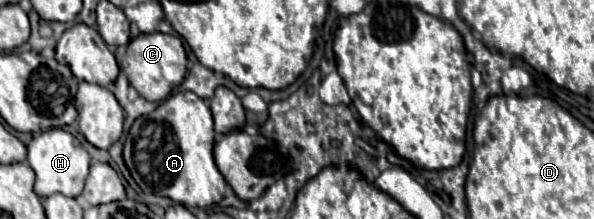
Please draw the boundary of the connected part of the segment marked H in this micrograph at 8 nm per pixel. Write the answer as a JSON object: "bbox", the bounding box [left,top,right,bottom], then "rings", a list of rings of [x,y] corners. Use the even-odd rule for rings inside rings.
{"bbox":[27,129,91,197],"rings":[[[49,129],[43,133],[35,133],[31,143],[27,145],[27,163],[37,175],[35,181],[35,193],[39,197],[49,197],[53,193],[63,193],[67,197],[79,197],[85,185],[85,177],[89,173],[91,157],[85,151],[85,147],[73,137],[71,133],[63,129]]]}

